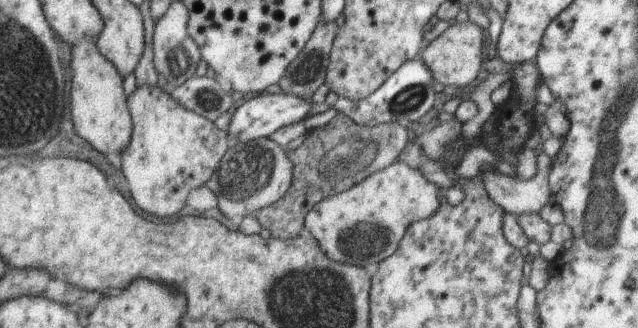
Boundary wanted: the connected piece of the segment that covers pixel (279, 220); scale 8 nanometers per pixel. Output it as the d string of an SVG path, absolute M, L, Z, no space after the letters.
M338 113L328 124L321 128L310 131L309 137L303 141L301 146L289 151L288 157L295 163L295 176L292 185L288 188L288 193L276 202L276 205L268 205L260 211L256 211L255 217L258 219L262 229L269 229L272 237L283 240L294 239L306 227L307 213L323 200L325 197L332 197L334 194L344 193L352 186L360 185L361 181L367 180L373 173L378 173L381 169L386 169L389 165L400 162L400 157L408 153L408 145L412 145L412 129L407 129L400 125L398 121L386 124L358 125L352 121L351 117Z

